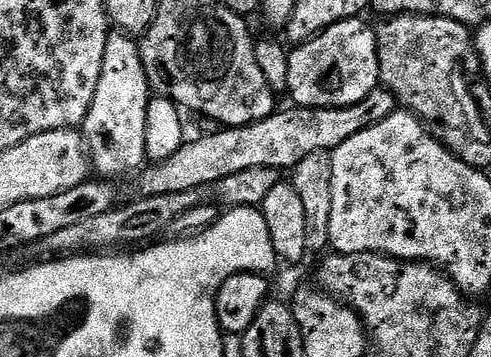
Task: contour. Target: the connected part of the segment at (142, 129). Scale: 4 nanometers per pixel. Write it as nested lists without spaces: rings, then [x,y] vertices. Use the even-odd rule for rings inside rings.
[[[121,31],[111,32],[104,47],[104,63],[100,67],[100,83],[96,83],[96,95],[90,104],[85,121],[80,126],[84,138],[84,149],[88,154],[89,164],[99,178],[126,177],[129,173],[137,174],[147,164],[146,155],[146,108],[150,106],[152,86],[148,83],[142,51],[139,42],[133,36]]]

